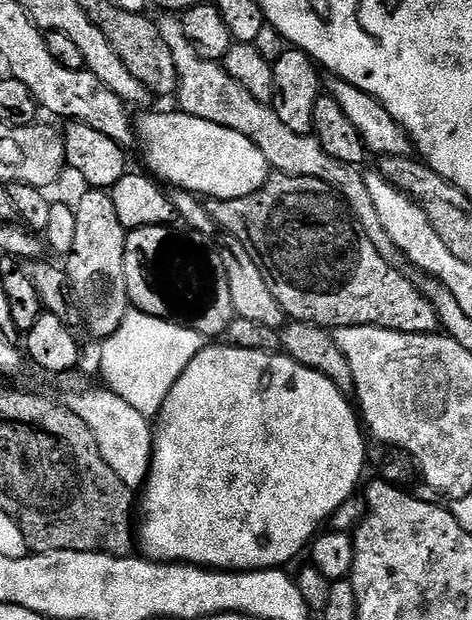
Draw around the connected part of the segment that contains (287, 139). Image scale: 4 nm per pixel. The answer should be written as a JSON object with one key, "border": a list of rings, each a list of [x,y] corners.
{"border":[[[162,16],[157,19],[160,36],[164,36],[164,44],[172,52],[172,60],[176,60],[178,73],[178,88],[176,99],[181,113],[191,114],[200,120],[208,120],[212,124],[220,124],[224,128],[232,128],[232,132],[240,132],[240,136],[248,136],[260,152],[264,152],[266,162],[279,174],[291,174],[301,178],[315,178],[328,184],[335,191],[343,203],[348,207],[358,227],[376,244],[376,252],[384,256],[384,260],[393,263],[399,257],[398,250],[392,244],[388,232],[380,224],[380,216],[376,213],[376,206],[372,204],[372,196],[368,196],[368,186],[363,171],[356,166],[349,166],[340,160],[332,160],[328,152],[318,143],[317,138],[308,134],[297,134],[280,121],[276,116],[273,105],[258,102],[248,88],[236,84],[232,76],[228,76],[225,65],[209,62],[198,58],[192,52],[192,44],[182,31],[182,23],[177,17]]]}

